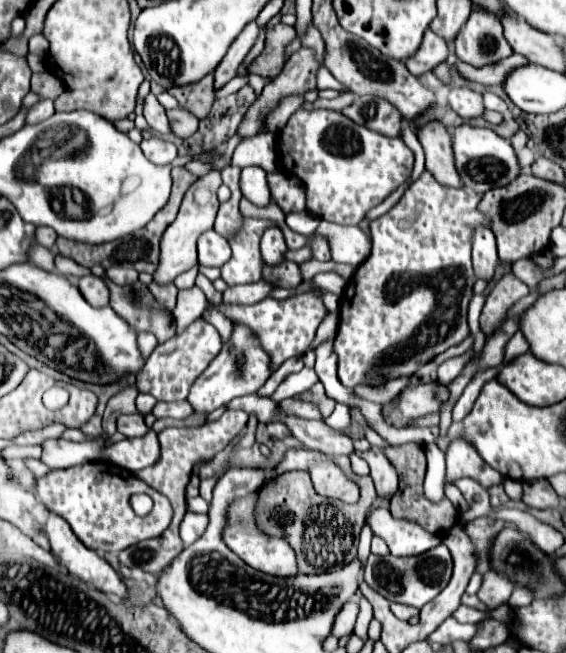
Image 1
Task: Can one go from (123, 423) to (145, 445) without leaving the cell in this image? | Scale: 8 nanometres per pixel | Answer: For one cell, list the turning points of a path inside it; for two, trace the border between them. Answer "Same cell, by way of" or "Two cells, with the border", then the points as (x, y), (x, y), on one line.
Two cells, with the border (123, 437), (135, 438), (145, 436), (150, 429)

